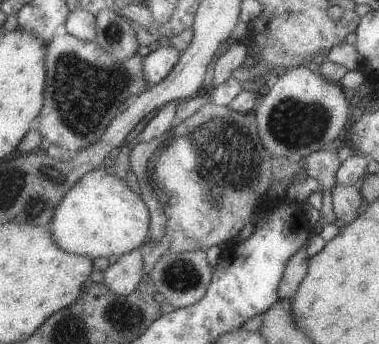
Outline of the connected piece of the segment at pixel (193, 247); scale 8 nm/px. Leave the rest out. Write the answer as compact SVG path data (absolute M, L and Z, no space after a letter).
M212 102L200 107L194 115L184 121L175 124L172 133L154 148L148 159L146 173L148 173L150 187L156 195L156 201L164 213L166 225L164 225L164 235L156 243L144 241L139 245L143 259L143 275L149 275L161 255L205 251L212 245L223 247L233 241L238 231L248 223L252 211L257 206L256 200L260 200L262 195L266 196L268 187L274 181L282 181L288 186L294 179L306 176L304 169L300 167L299 159L295 162L284 157L272 157L268 155L268 151L264 151L256 133L253 113L240 115L228 106L218 107Z

